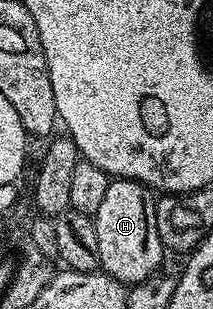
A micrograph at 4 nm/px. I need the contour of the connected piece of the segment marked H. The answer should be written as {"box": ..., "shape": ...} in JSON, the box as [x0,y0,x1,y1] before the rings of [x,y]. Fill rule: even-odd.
{"box":[93,178,165,285],"shape":[[[112,178],[109,189],[105,189],[101,209],[97,209],[93,216],[99,266],[104,275],[111,275],[124,285],[134,285],[162,268],[159,266],[163,263],[165,248],[157,233],[155,201],[151,188],[137,180]]]}

